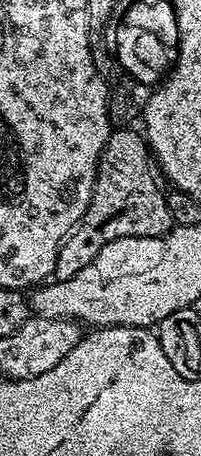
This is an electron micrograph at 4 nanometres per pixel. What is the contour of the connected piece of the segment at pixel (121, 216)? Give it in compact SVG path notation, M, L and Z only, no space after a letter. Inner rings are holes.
M116 128L106 140L100 163L96 165L94 192L90 204L76 229L65 238L56 257L55 281L70 280L86 268L102 252L110 240L138 236L139 238L163 238L174 223L170 216L165 191L156 183L152 152L139 129Z

